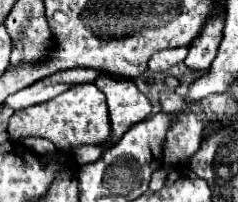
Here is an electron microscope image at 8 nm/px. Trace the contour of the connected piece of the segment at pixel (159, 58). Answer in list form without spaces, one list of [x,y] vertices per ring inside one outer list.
[[[174,48],[174,50],[164,50],[154,54],[154,58],[150,58],[150,68],[172,68],[174,64],[182,62],[186,58],[188,48]]]

